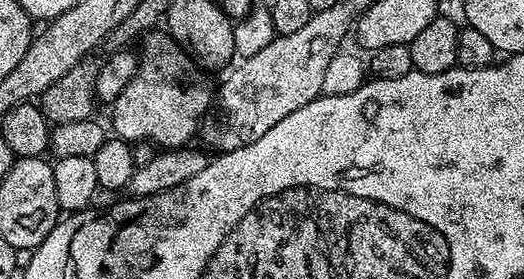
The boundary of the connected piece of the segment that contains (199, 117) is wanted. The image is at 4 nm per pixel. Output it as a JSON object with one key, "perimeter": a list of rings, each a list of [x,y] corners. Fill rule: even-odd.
{"perimeter":[[[150,31],[140,38],[140,45],[137,74],[111,102],[114,134],[130,143],[154,141],[161,149],[188,146],[214,104],[214,86],[209,86],[198,62],[168,32]]]}

